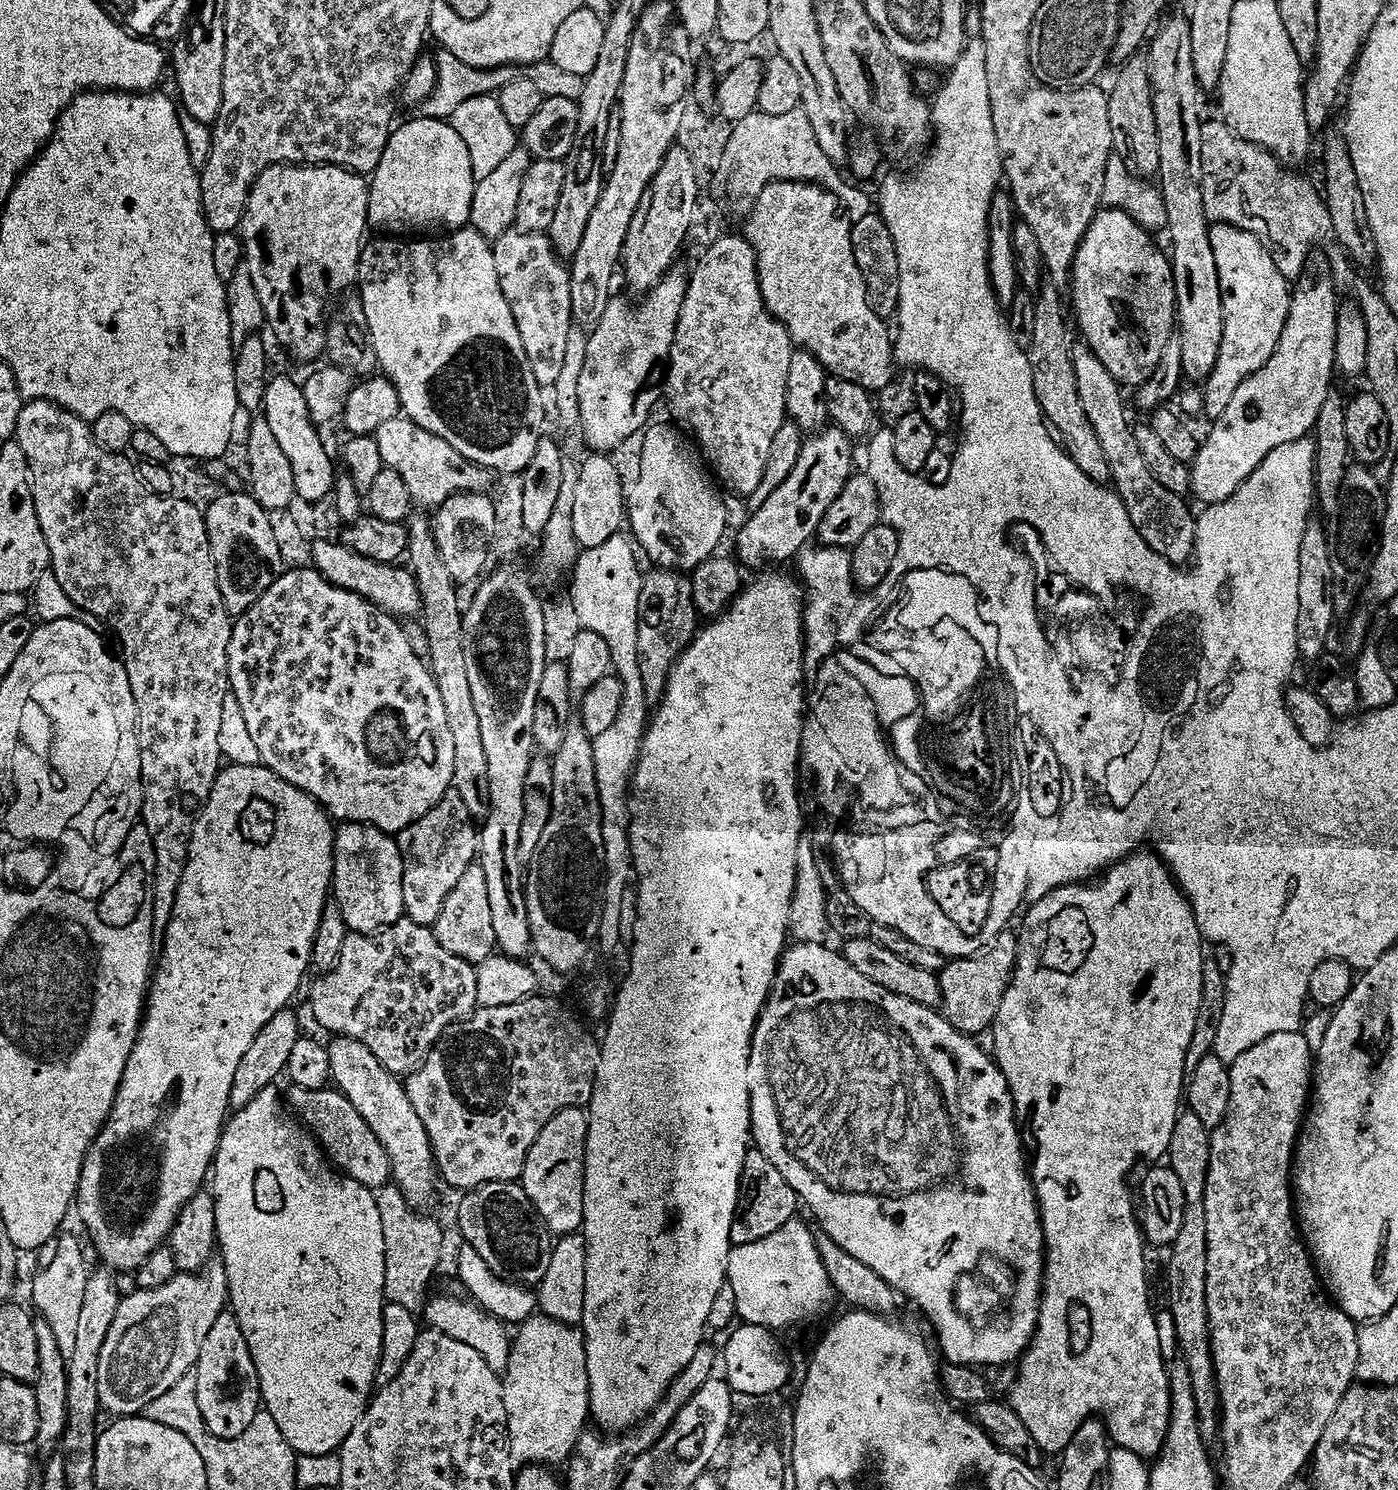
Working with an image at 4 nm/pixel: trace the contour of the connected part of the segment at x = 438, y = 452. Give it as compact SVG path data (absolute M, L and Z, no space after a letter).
M403 415L390 418L390 422L378 426L374 435L384 467L394 470L394 474L402 478L406 490L417 505L425 504L429 510L435 510L442 502L461 496L464 492L488 494L493 491L491 488L494 473L489 468L462 458L462 454L458 454L458 450L454 450L450 442L438 438L438 434L430 434L430 430L422 430L422 426Z

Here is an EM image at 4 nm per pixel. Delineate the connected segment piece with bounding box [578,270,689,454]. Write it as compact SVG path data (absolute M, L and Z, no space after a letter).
M673 270L660 279L643 297L641 304L627 304L620 298L614 298L606 306L606 314L602 314L602 322L591 329L586 346L585 366L578 380L578 406L580 407L579 430L584 431L584 440L596 454L611 454L626 442L632 434L643 432L647 420L636 412L636 392L644 392L648 384L652 384L652 372L663 369L669 363L674 346L674 334L678 330L678 322L682 314L682 306L686 302L689 277L679 270Z

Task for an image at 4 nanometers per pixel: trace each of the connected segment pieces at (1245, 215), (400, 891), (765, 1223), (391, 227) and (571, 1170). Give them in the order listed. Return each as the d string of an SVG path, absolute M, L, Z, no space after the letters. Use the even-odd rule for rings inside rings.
M1223 122L1202 123L1202 202L1209 221L1229 224L1254 234L1270 254L1274 266L1278 266L1278 270L1289 282L1296 282L1304 275L1304 263L1308 261L1309 256L1313 255L1315 249L1312 247L1324 235L1329 235L1331 220L1325 197L1318 191L1317 185L1315 188L1310 181L1303 180L1302 177L1295 176L1292 172L1295 171L1285 167L1265 148L1260 148L1257 144L1251 144L1235 136L1228 129L1227 124ZM1271 224L1276 224L1276 236L1268 232Z
M345 823L335 833L336 856L344 856L348 868L335 869L334 898L340 903L347 931L357 936L374 936L405 919L404 859L399 843L371 824Z
M749 1150L740 1179L740 1205L736 1208L736 1220L732 1223L733 1245L758 1242L786 1226L797 1215L796 1191L778 1174L778 1166L758 1150Z
M418 118L412 120L409 124L404 124L395 129L392 137L388 140L386 150L382 154L382 162L378 162L376 171L371 173L370 187L368 189L368 222L373 229L381 228L381 233L395 234L397 237L407 237L407 232L416 232L412 234L447 234L450 232L459 232L461 228L467 228L471 222L471 202L474 201L474 192L477 181L474 178L474 170L470 162L470 150L466 150L466 142L458 138L458 130L452 128L448 120L428 120Z
M567 1108L552 1117L552 1121L538 1134L538 1142L526 1158L522 1183L530 1202L540 1212L549 1233L570 1236L584 1226L584 1153L588 1151L588 1114L584 1108Z

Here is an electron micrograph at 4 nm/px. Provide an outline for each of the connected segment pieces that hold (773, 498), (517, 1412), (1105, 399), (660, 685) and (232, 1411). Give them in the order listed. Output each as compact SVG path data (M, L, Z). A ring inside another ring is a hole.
M835 426L809 435L804 445L799 445L794 470L790 470L790 478L762 502L760 508L751 513L752 517L744 524L740 537L736 540L735 555L739 556L770 556L764 550L784 550L778 552L785 562L795 561L805 548L809 547L808 540L820 531L820 523L830 510L834 498L842 494L846 482L854 474L852 468L853 441L842 430Z
M543 1314L526 1318L522 1325L524 1336L516 1336L510 1350L508 1369L502 1374L506 1418L508 1419L508 1449L512 1466L519 1470L530 1464L557 1466L571 1461L578 1438L586 1430L588 1412L592 1408L590 1378L586 1366L586 1342L583 1327L563 1324Z
M1077 344L1071 351L1078 398L1082 402L1082 410L1086 410L1086 418L1090 418L1090 426L1094 426L1094 434L1098 434L1102 454L1106 454L1106 466L1110 466L1114 491L1120 497L1122 506L1126 506L1126 514L1134 530L1142 534L1146 546L1173 566L1187 565L1196 550L1194 512L1192 516L1191 510L1184 505L1183 495L1166 490L1166 486L1154 478L1150 466L1146 466L1146 458L1142 458L1142 450L1138 450L1136 432L1124 417L1124 396L1120 393L1123 392L1122 386L1102 366L1102 362L1098 362L1087 344Z
M653 569L641 579L638 604L638 662L649 705L659 705L677 658L691 644L700 626L691 583L671 569Z
M225 1310L218 1322L210 1326L210 1334L206 1334L206 1342L202 1342L202 1354L194 1371L198 1378L198 1410L202 1410L210 1434L233 1440L250 1430L254 1418L262 1410L260 1379L235 1312Z

